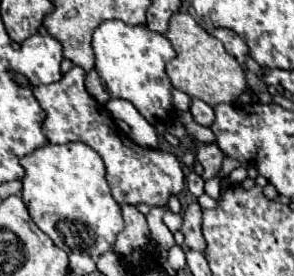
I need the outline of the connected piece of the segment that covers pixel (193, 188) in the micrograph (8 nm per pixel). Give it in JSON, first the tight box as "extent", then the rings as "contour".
{"extent":[187,171,203,197],"contour":[[[191,171],[189,177],[187,177],[187,187],[189,187],[189,191],[191,191],[195,197],[199,197],[199,195],[203,193],[203,179],[201,179],[201,176],[197,175],[195,171]]]}

